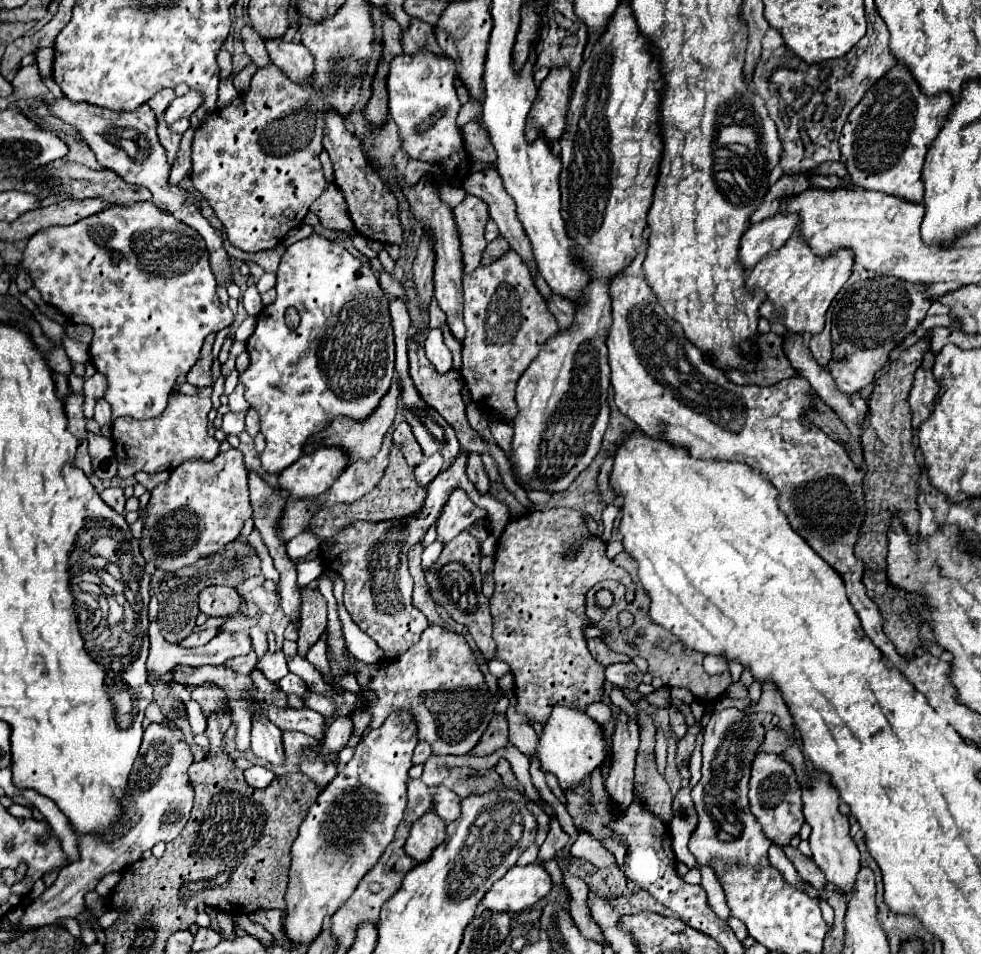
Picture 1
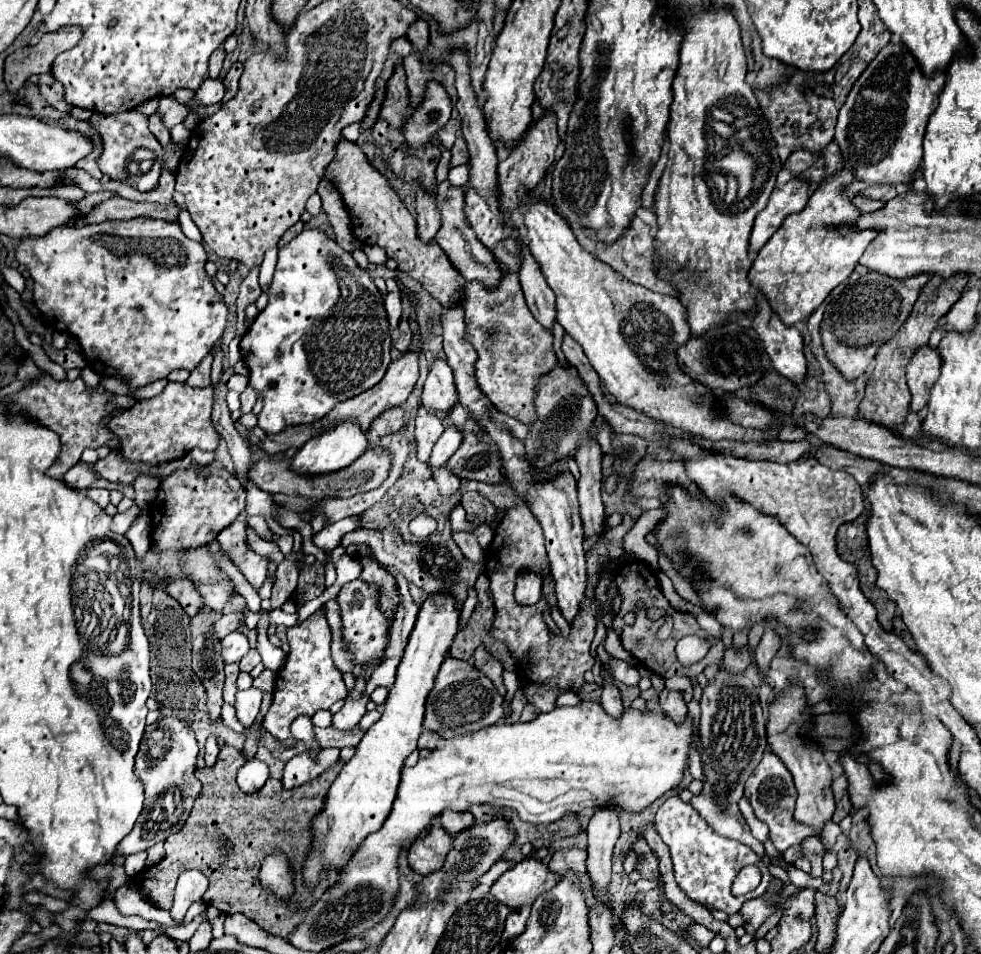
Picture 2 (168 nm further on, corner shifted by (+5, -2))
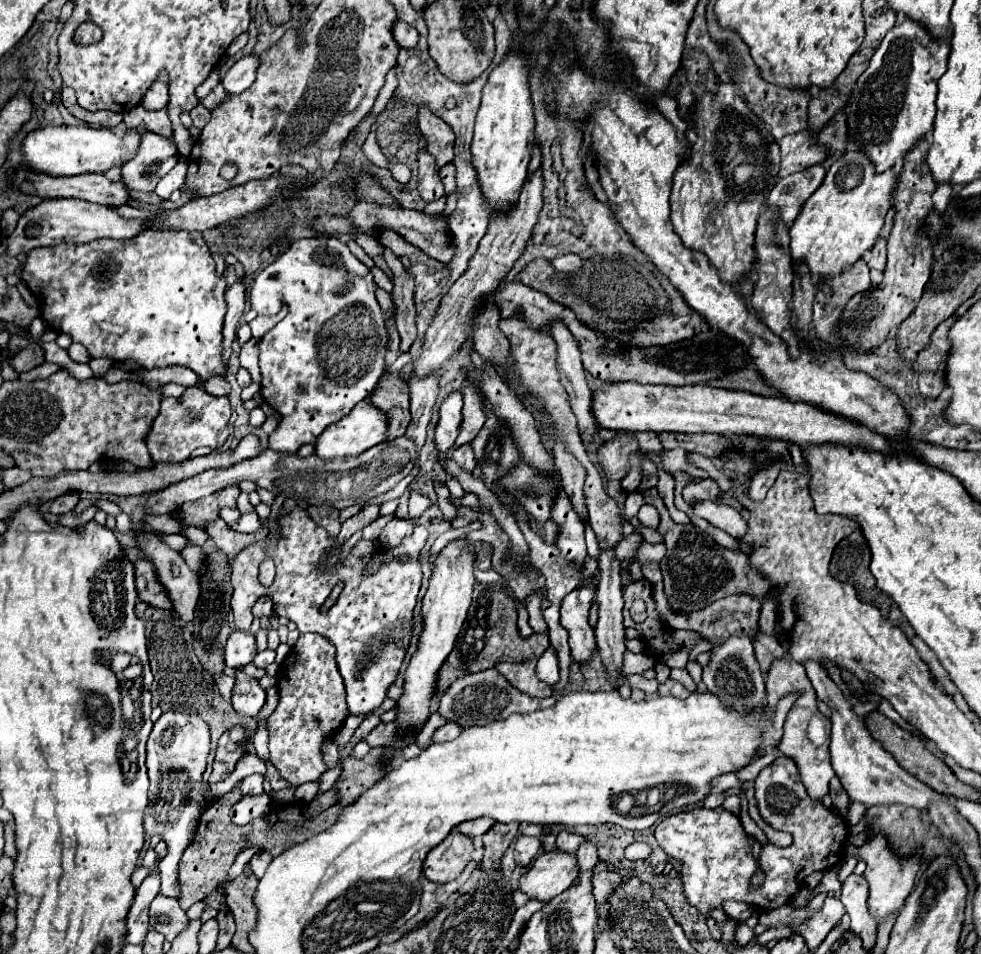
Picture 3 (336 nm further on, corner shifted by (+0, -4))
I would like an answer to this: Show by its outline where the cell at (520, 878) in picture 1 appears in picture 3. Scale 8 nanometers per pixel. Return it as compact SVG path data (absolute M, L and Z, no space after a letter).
M550 850L534 860L534 866L520 878L520 890L540 902L550 902L554 896L570 888L578 876L574 854Z

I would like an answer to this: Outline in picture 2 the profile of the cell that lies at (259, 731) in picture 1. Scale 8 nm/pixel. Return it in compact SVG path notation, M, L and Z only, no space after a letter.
M249 688L249 690L239 690L237 692L237 718L245 728L251 728L251 724L255 722L257 714L259 714L259 706L261 706L261 690L257 688Z

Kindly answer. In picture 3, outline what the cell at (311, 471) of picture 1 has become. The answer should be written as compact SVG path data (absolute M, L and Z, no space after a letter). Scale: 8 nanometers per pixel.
M368 400L364 402L358 402L350 414L346 414L342 420L338 420L336 424L328 426L316 440L316 456L320 458L344 458L344 456L358 456L360 452L384 442L388 438L388 416L372 406Z

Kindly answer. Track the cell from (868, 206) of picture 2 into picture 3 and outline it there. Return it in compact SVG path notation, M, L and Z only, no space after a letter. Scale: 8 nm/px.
M887 239L878 240L872 249L872 257L868 266L870 268L875 268L881 272L884 271L886 259L887 259Z

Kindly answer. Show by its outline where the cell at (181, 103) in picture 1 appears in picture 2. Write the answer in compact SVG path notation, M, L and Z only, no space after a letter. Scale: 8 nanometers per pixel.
M207 78L207 80L203 82L203 86L195 92L195 96L193 96L185 106L191 110L193 106L215 104L215 102L219 102L219 100L223 98L223 94L225 94L225 86L223 86L223 82L221 82L219 78L217 78L217 80Z

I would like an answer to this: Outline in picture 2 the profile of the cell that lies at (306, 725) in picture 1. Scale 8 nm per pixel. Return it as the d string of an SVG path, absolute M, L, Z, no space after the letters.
M313 726L315 740L321 748L343 748L343 746L357 746L363 738L363 732L355 726L349 732L339 732L335 728L317 728Z

